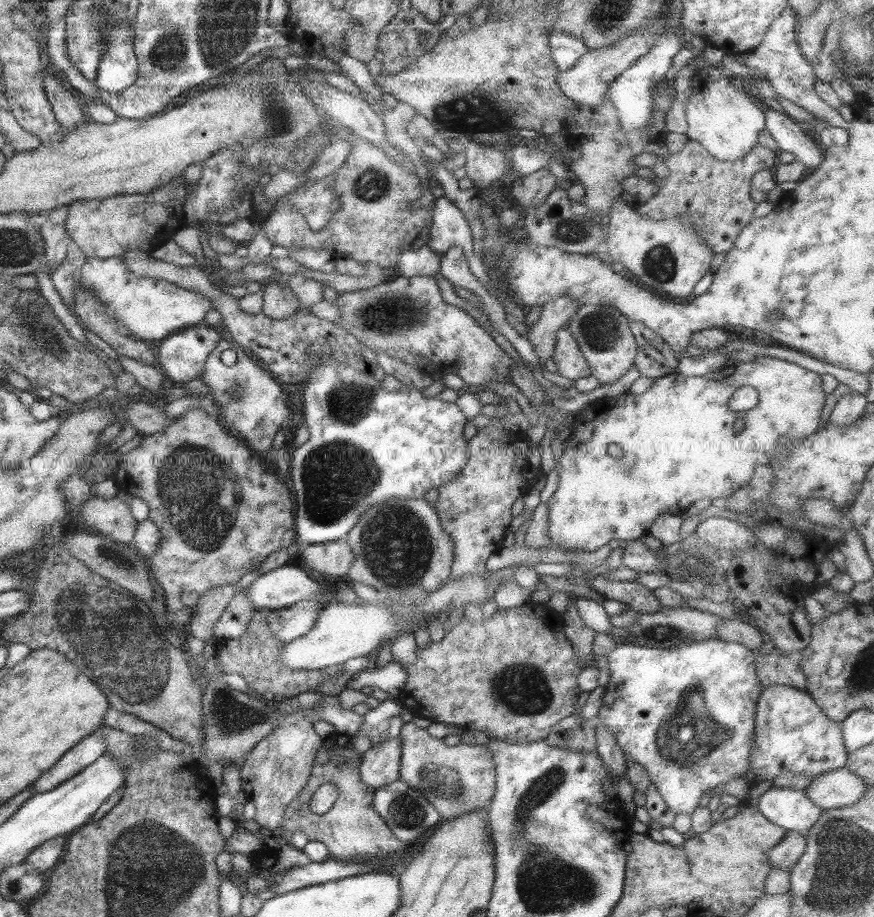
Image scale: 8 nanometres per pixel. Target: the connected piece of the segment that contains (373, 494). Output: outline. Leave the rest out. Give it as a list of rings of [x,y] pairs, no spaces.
[[[318,356],[313,361],[314,366],[308,372],[308,380],[303,391],[303,418],[302,424],[308,428],[308,440],[302,445],[291,451],[289,460],[289,478],[291,488],[293,488],[294,502],[294,530],[295,542],[300,547],[309,546],[311,544],[329,543],[339,541],[347,536],[347,532],[353,528],[353,524],[357,517],[371,504],[381,502],[381,500],[393,500],[395,497],[403,497],[404,499],[419,499],[422,498],[426,490],[429,488],[438,488],[447,484],[449,480],[457,478],[457,472],[463,470],[465,464],[467,442],[463,437],[463,428],[468,420],[463,417],[463,414],[457,409],[454,402],[445,402],[439,399],[439,396],[433,398],[423,398],[421,390],[418,391],[412,386],[400,385],[395,391],[387,391],[381,387],[381,381],[375,381],[371,374],[357,372],[346,364],[338,364],[337,360],[330,356]]]

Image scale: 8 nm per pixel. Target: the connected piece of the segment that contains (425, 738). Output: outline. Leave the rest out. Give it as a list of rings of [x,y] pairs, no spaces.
[[[409,722],[404,723],[399,731],[401,743],[398,779],[421,793],[422,797],[439,813],[441,821],[453,820],[474,810],[487,812],[495,788],[495,769],[491,752],[485,745],[459,743],[455,746],[445,744],[441,738],[431,737],[426,729],[417,729]]]

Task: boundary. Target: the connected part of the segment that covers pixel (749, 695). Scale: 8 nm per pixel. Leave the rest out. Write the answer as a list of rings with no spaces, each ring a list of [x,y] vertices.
[[[709,638],[691,644],[682,642],[677,648],[662,649],[616,641],[615,648],[607,653],[606,671],[608,682],[603,686],[602,701],[593,721],[595,725],[600,724],[612,732],[624,759],[638,764],[646,772],[650,784],[671,812],[690,814],[704,792],[740,775],[754,793],[756,809],[771,824],[805,837],[809,827],[817,822],[823,810],[813,804],[803,791],[761,788],[753,780],[749,770],[749,753],[756,701],[762,688],[754,671],[754,654],[745,645]]]

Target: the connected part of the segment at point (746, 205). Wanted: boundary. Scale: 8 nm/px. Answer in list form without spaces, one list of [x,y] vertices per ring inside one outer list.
[[[688,140],[677,152],[669,154],[662,160],[667,168],[667,176],[664,178],[653,178],[651,181],[656,186],[653,196],[647,202],[637,208],[637,212],[651,220],[669,220],[673,216],[688,216],[692,220],[694,234],[710,248],[712,254],[726,254],[737,238],[738,232],[749,224],[754,217],[755,202],[749,197],[749,181],[757,170],[769,168],[772,170],[775,164],[775,153],[764,146],[757,144],[739,160],[733,162],[721,162],[713,158],[699,143]]]

